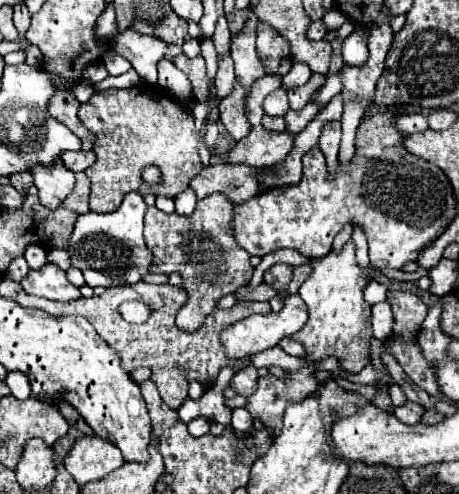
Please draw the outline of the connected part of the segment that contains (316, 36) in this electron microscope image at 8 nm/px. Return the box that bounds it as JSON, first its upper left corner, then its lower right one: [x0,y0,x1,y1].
[306,21,328,41]

